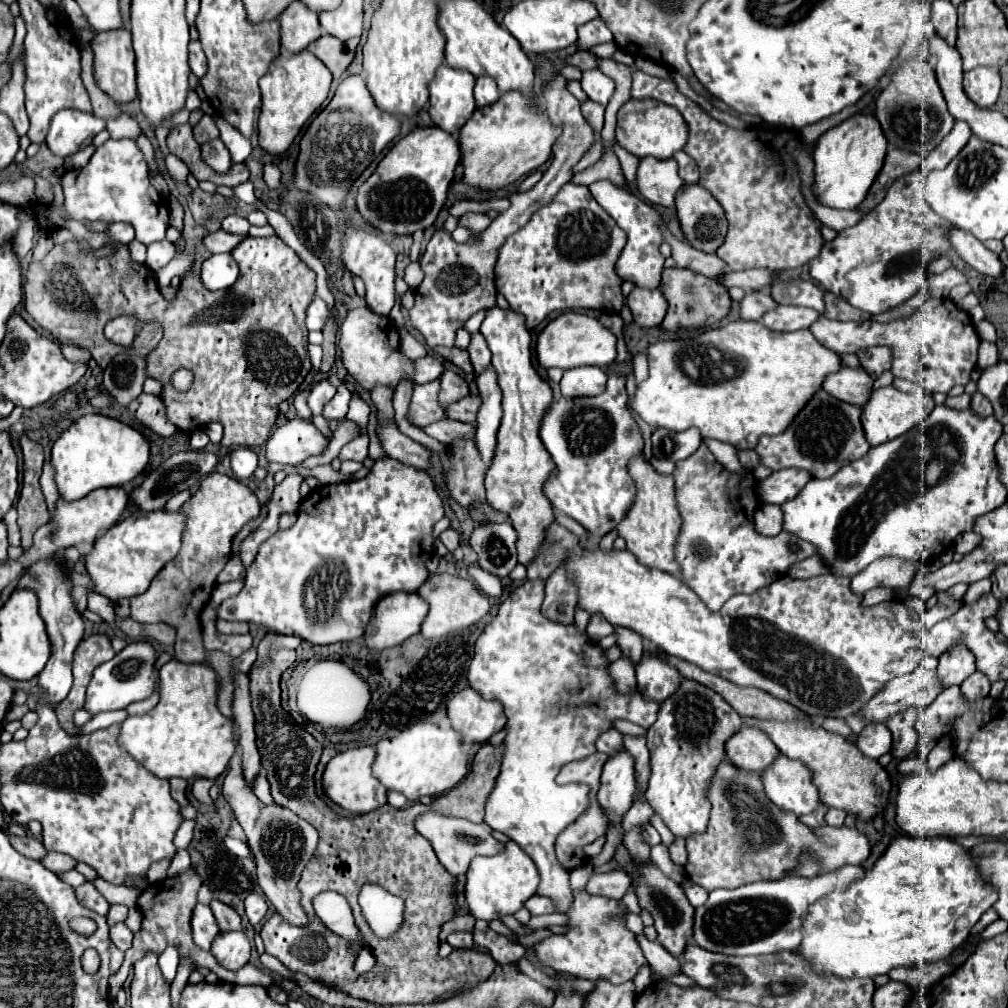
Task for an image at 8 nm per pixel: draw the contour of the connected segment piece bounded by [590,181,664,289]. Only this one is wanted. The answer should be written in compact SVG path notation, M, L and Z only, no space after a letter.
M596 181L596 183L590 185L590 191L592 191L594 199L600 203L600 207L604 207L608 211L608 215L614 217L614 221L628 235L628 243L622 249L620 259L616 263L616 273L624 281L632 281L638 287L656 289L658 283L660 283L660 273L662 273L662 265L664 265L664 257L660 253L660 243L664 243L662 231L660 231L662 219L656 213L656 209L652 209L650 205L646 205L636 195L628 193L624 187L618 187L618 185L610 183L610 181Z

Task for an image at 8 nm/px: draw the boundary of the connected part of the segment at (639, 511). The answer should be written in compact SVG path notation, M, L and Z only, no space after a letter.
M644 453L632 457L632 463L628 463L628 471L636 479L636 501L632 503L632 509L628 509L616 531L626 541L628 551L634 553L642 565L680 575L680 567L674 559L674 543L680 531L680 513L674 497L674 479L672 475L658 473L646 461Z

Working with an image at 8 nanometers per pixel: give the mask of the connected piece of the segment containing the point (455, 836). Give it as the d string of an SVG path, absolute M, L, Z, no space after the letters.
M424 813L416 819L416 829L432 843L440 863L446 867L446 871L454 877L464 875L468 871L468 863L476 855L496 855L504 851L504 845L498 843L492 837L492 829L486 823L470 823L466 819L456 817L444 817L440 813Z

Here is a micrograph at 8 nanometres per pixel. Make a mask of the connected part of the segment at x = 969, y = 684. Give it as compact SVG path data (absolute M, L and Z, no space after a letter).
M974 671L974 673L960 685L960 689L962 689L962 693L964 693L970 701L982 699L982 697L988 697L988 693L990 693L990 681L988 681L988 677L984 677L984 673Z

